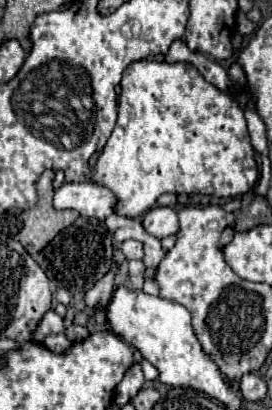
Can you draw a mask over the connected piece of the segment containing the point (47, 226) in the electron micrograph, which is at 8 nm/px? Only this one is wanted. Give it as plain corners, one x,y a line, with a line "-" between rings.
53,169
43,171
37,183
39,203
31,209
31,213
23,213
23,237
19,237
19,241
31,257
35,257
61,229
79,217
77,211
57,211
53,207
53,177

